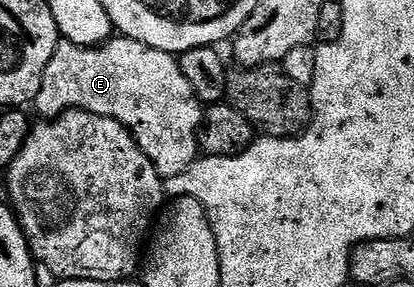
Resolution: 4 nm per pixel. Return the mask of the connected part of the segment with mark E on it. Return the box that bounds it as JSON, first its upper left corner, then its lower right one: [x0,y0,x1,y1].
[32,36,204,180]

